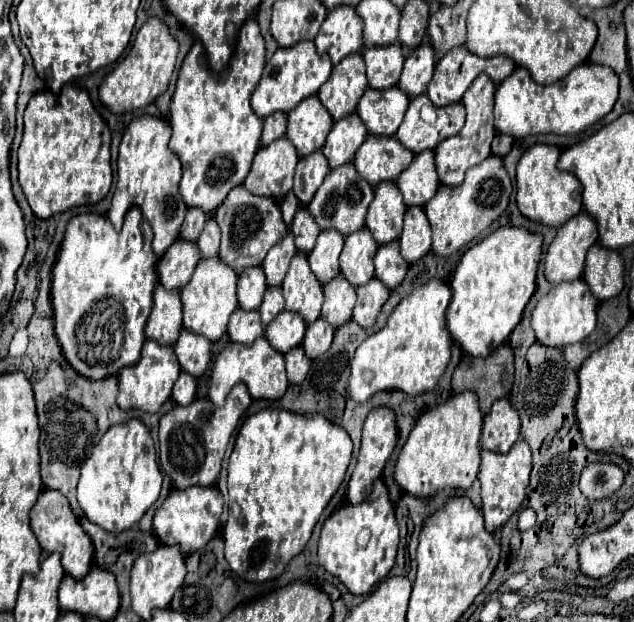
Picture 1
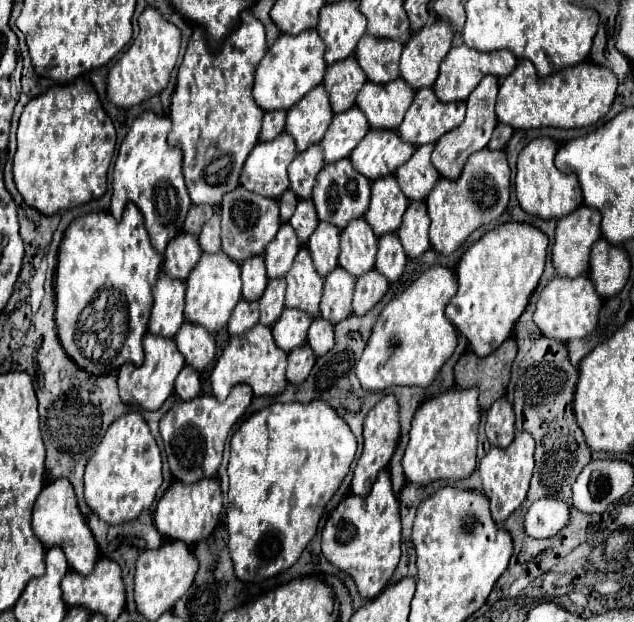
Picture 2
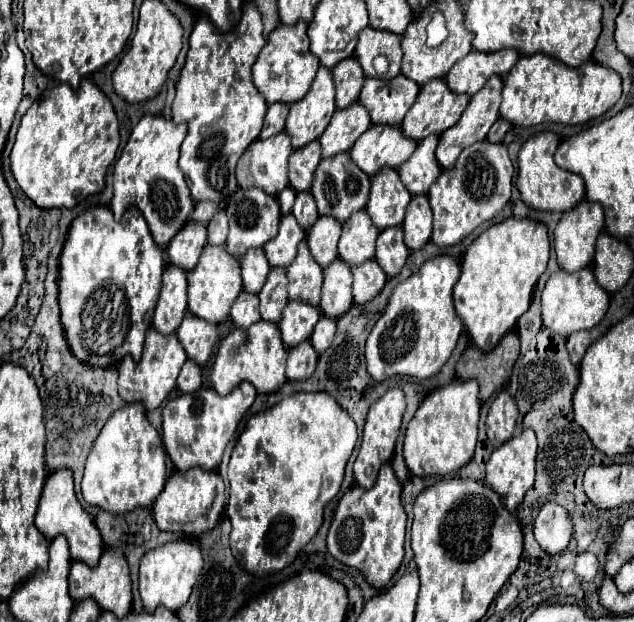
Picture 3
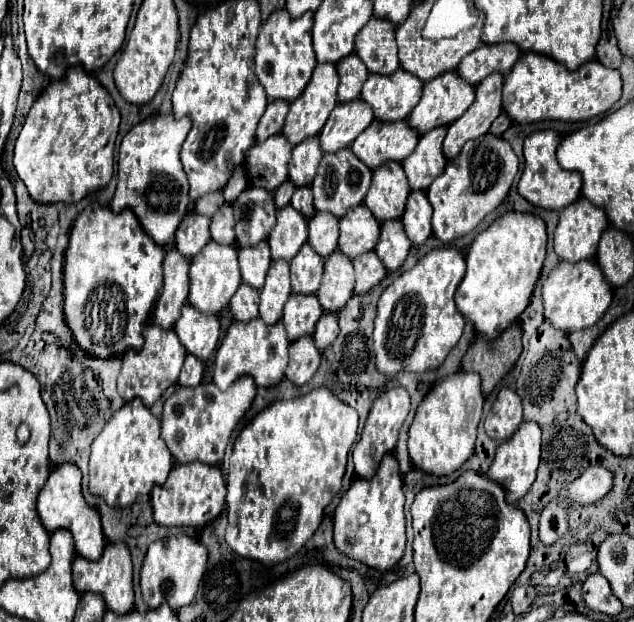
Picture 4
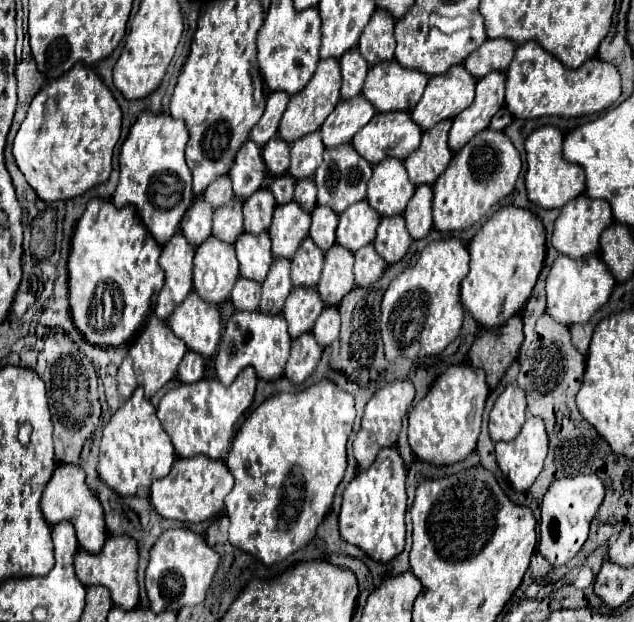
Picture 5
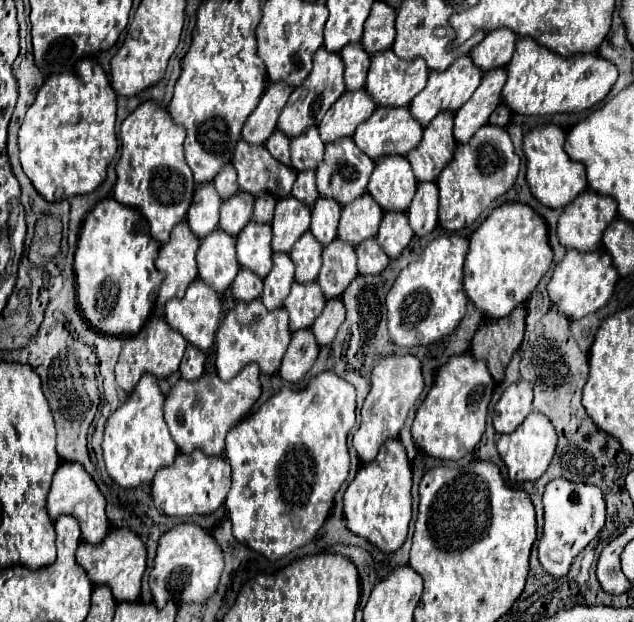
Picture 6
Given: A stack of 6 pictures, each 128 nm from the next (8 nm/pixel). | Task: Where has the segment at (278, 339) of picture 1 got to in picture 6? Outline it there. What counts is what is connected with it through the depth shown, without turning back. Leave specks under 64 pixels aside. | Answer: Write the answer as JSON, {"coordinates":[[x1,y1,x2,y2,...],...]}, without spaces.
{"coordinates":[[294,282,290,294,284,300,284,308,290,314,292,332,310,328,312,322,320,316,324,304,326,298,316,282]]}

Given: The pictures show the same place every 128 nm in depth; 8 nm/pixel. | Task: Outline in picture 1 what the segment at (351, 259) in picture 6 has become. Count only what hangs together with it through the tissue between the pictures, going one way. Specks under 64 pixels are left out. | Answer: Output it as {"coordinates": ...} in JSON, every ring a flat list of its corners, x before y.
{"coordinates":[[342,274,324,284,322,318,330,322,334,328,346,324,352,318,354,304,356,304,356,290,348,280,344,280]]}

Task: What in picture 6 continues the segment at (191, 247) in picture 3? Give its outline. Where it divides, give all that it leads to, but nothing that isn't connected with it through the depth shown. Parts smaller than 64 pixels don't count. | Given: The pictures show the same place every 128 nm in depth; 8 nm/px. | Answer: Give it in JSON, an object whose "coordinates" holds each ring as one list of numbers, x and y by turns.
{"coordinates":[[212,182,196,186,194,200,188,210,186,220,198,238,206,238,210,232,214,232,218,228,222,202,224,200,220,200,220,194,216,192]]}

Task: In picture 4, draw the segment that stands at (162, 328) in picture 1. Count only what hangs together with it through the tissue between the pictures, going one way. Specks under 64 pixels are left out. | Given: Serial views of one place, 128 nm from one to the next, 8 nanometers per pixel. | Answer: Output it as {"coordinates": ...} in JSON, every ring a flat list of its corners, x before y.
{"coordinates":[[172,246,164,256,164,290,156,302,154,318,162,328,172,328,180,318,180,308,188,300,190,260]]}

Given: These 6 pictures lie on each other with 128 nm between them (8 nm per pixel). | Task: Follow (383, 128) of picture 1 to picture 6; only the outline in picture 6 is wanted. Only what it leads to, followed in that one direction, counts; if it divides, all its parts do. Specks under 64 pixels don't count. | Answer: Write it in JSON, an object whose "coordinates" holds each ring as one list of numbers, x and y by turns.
{"coordinates":[[392,50,372,56,366,90,378,106,408,106,424,90,428,66,424,60,400,60]]}

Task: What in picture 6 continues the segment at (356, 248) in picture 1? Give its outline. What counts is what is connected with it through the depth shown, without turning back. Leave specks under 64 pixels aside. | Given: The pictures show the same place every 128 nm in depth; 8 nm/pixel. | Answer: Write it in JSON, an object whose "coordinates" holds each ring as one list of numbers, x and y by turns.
{"coordinates":[[364,194,352,200,352,204,342,206,338,238,356,246,366,238,376,236,382,216,384,210,372,200,372,196]]}

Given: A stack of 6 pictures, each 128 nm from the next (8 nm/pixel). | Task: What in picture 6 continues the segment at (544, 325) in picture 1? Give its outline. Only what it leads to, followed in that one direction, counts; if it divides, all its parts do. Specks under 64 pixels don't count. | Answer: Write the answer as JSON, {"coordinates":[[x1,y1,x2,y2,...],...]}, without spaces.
{"coordinates":[[568,250,568,254,562,258,562,262,556,264,552,280,548,284,548,294,552,304,566,314,572,320,584,318,588,314,594,314,598,308,602,308,612,292,614,292,614,284,618,280,618,272,614,268,614,264,610,262,608,252,596,250,596,252,572,252]]}

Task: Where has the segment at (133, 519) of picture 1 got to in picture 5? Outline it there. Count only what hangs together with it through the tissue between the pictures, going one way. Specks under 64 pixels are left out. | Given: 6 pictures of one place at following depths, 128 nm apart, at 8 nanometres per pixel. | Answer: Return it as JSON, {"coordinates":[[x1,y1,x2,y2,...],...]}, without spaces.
{"coordinates":[[138,388,132,398,128,398,126,404,116,410,102,432,98,474,120,496,132,496,138,490,150,488,152,480,168,476,174,460,176,454,172,442,156,416,156,408,144,396,144,390]]}

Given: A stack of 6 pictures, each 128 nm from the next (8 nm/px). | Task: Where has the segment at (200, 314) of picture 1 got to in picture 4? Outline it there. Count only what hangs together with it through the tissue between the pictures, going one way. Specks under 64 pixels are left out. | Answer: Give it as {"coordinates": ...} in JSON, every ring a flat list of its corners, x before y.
{"coordinates":[[210,240,190,262,190,296,188,302,200,312,218,314,222,308,228,306,230,298,234,296,236,288,242,284,240,268,238,268,238,250,234,246,216,244]]}

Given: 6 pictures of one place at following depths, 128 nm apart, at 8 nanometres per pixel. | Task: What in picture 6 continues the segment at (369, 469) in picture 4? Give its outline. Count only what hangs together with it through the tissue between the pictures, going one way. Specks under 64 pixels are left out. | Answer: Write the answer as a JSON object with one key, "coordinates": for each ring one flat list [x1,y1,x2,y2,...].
{"coordinates":[[404,354,404,356,384,356,378,358,372,364,372,372,370,372,370,380,372,380,372,388,364,400,362,406,362,420,360,420,360,428,354,434,354,448,360,456,362,462,372,462,376,458,376,452,380,448,380,444,388,438,396,438,410,408,416,404,418,396,424,390,424,378,422,378,422,364,416,356,412,354]]}

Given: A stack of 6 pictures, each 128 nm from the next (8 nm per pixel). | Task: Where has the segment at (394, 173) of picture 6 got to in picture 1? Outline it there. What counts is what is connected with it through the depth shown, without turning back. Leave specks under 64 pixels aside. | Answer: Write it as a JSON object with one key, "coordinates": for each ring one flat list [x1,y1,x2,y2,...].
{"coordinates":[[380,182,374,188,374,200,366,214,366,226,378,244,398,240,406,204,394,182]]}

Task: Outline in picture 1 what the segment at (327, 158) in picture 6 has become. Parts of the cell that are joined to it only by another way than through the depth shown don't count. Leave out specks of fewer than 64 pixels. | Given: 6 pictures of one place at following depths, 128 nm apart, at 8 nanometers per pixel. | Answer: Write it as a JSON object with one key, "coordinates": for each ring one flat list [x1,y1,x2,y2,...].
{"coordinates":[[344,164,340,168,330,170,326,180,318,188,318,192,314,194,312,202,308,204,308,210,320,228,334,228,342,236,348,236,348,234,352,234,364,226,366,210,368,210,372,198,374,198,372,186,364,178,360,178,354,164]]}

